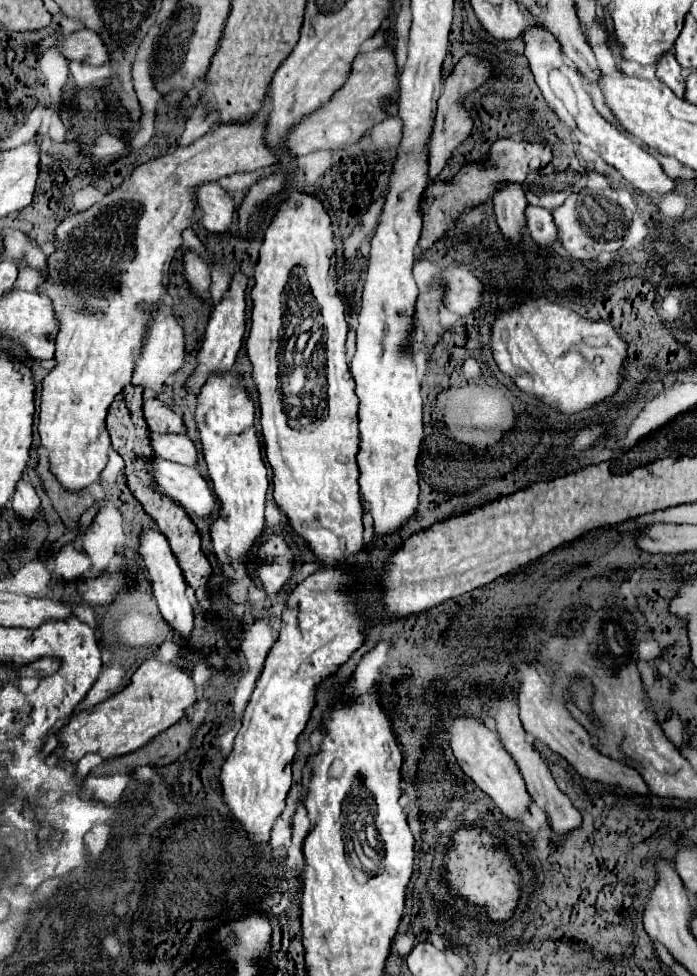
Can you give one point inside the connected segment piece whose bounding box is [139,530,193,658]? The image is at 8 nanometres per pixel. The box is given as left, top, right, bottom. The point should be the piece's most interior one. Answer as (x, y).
(169, 586)

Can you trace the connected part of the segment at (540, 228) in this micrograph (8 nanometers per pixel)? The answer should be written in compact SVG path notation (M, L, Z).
M527 206L527 228L535 244L543 250L549 250L559 240L553 216L545 208Z

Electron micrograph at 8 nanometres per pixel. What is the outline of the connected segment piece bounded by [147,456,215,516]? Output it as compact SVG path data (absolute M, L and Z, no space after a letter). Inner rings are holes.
M157 456L147 458L147 464L151 466L151 482L161 496L175 500L175 504L189 514L207 516L215 510L215 494L197 468L175 464Z

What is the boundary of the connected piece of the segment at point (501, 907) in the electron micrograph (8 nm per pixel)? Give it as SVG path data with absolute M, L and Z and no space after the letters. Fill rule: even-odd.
M461 828L453 836L453 846L447 850L447 884L453 894L463 896L475 906L483 906L489 914L489 920L509 920L513 908L519 900L519 872L515 870L509 854L501 848L501 842L495 840L487 830L477 828Z

